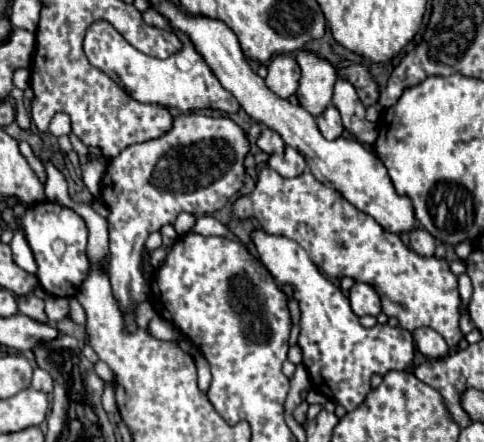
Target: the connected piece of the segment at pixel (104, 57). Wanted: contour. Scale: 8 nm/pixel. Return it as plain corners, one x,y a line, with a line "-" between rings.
95,22
89,26
85,34
85,54
89,62
99,68
101,72
111,76
111,70
115,72
119,84
123,90
135,98
137,102
151,102
151,104
161,104
161,106
171,106
179,108
183,112
187,110
203,110
203,108
215,108
223,112
237,112
239,102
231,92
227,92
215,74
207,68
207,62
199,60
199,52
195,52
191,38
183,32
177,32
177,36
183,42
183,50
177,54
159,60
159,58
149,58
141,54
137,48
133,48
111,24
107,22

